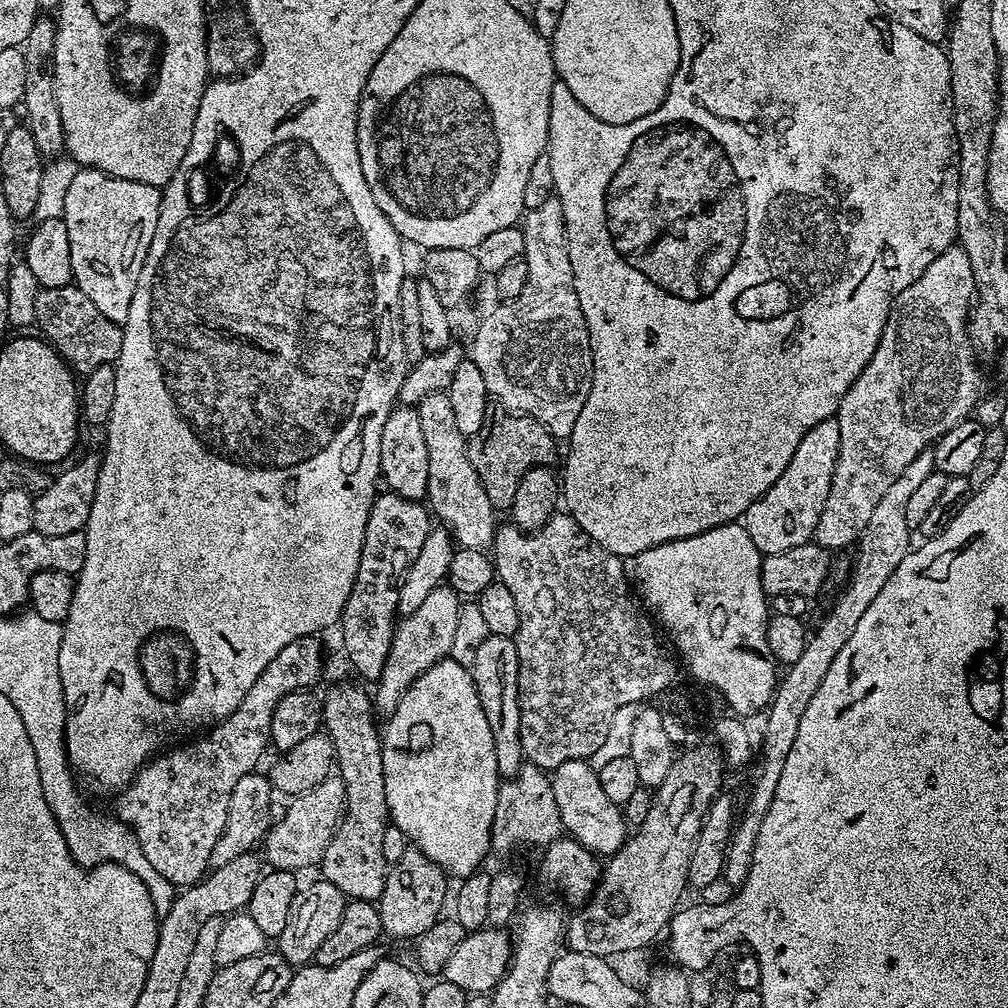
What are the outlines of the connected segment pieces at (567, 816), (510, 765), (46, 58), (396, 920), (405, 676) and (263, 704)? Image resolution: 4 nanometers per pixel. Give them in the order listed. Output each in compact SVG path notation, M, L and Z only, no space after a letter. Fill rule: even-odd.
M588 760L562 762L550 776L554 790L554 802L558 802L558 814L563 831L593 854L607 858L613 855L626 839L626 825L621 805L610 802L602 794L600 774L592 769Z
M489 634L486 642L478 646L478 655L470 666L482 710L486 710L486 722L490 722L490 734L494 734L494 758L498 758L501 777L516 776L526 761L520 741L520 707L518 706L518 650L511 636Z
M37 15L30 34L26 34L22 51L26 58L26 94L22 101L26 127L34 134L41 157L56 158L65 151L62 114L58 110L58 94L54 90L54 42L56 41L56 20L51 15Z
M408 846L408 849L389 867L388 877L378 901L382 926L384 927L383 935L385 937L393 936L396 940L412 942L422 934L426 934L426 930L430 930L430 926L434 926L434 922L441 919L443 912L440 911L444 908L444 899L447 896L449 899L450 896L448 883L450 880L443 868L437 866L426 854L422 854L422 850L418 850L415 846Z
M441 586L430 590L429 596L423 600L422 606L418 606L418 610L414 610L414 614L403 617L397 623L386 666L375 685L377 688L374 691L374 708L377 713L391 714L398 702L402 702L402 696L406 694L409 686L422 674L426 674L430 666L451 653L461 603L460 593L451 586Z
M303 636L290 642L290 646L262 670L258 682L250 686L234 714L219 721L209 736L201 735L196 738L201 740L185 748L153 756L131 784L117 795L121 796L116 800L115 819L132 829L150 866L171 884L196 884L209 871L210 854L226 830L230 794L234 794L238 778L257 771L256 763L263 758L264 751L269 751L274 706L278 706L286 694L316 686L312 684L318 683L324 672L324 648L318 641L316 636Z

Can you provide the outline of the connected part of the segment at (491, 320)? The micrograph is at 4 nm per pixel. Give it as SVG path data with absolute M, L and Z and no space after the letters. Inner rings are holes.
M553 194L546 198L546 202L527 209L522 217L522 227L526 287L522 294L518 294L518 298L497 303L497 308L477 326L472 352L470 348L470 359L482 373L489 397L495 403L512 412L519 412L521 416L542 422L542 426L546 426L552 436L568 438L574 430L574 422L578 422L582 402L586 402L586 394L590 394L592 351L586 318L582 314L582 306L578 306L578 294L574 290L574 270L570 266L570 250L560 197Z

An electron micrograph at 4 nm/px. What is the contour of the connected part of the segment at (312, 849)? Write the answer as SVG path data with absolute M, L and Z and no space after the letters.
M330 775L308 792L301 792L289 804L292 805L285 810L284 817L269 827L262 841L263 859L267 863L269 860L272 863L269 865L276 870L301 870L311 864L312 867L319 865L326 846L330 846L334 838L336 827L344 819L344 783L339 775Z

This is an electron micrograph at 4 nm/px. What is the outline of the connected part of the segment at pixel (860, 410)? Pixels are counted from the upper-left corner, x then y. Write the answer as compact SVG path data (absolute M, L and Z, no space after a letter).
M953 246L946 249L938 258L934 258L934 262L930 262L930 266L926 266L926 270L922 270L918 279L910 282L910 286L906 286L906 290L902 290L902 294L898 294L898 298L892 301L892 308L888 311L888 321L882 330L882 338L870 358L870 362L866 362L862 374L858 374L858 378L850 386L850 390L846 390L846 394L840 403L840 409L836 411L834 417L838 422L838 434L842 434L842 442L838 446L838 462L834 466L834 478L830 482L830 494L826 498L826 506L822 506L822 518L818 518L814 537L815 543L821 544L822 547L829 550L848 547L851 549L859 541L866 522L870 522L870 513L874 510L874 506L878 506L882 494L886 494L886 490L890 490L894 478L898 478L898 474L902 474L902 470L906 470L906 466L910 466L910 462L914 462L914 458L918 458L918 454L922 454L922 450L932 448L941 436L950 430L954 430L954 426L958 426L975 413L976 403L986 395L984 376L980 373L979 366L976 365L978 353L968 335L970 301L975 297L975 294L974 274L968 269L964 250L959 246Z

